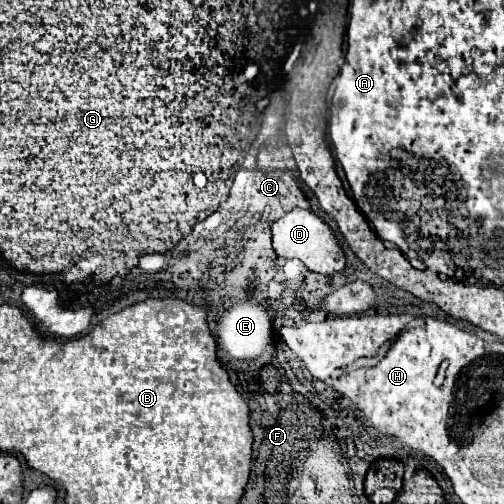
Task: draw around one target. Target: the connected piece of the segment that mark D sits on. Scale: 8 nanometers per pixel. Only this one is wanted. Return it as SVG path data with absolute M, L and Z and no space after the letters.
M291 209L281 219L273 221L273 249L277 255L283 257L295 257L299 259L309 271L331 275L335 271L341 271L345 267L345 255L341 245L337 243L333 231L327 227L323 219L319 219L313 211L307 209Z

